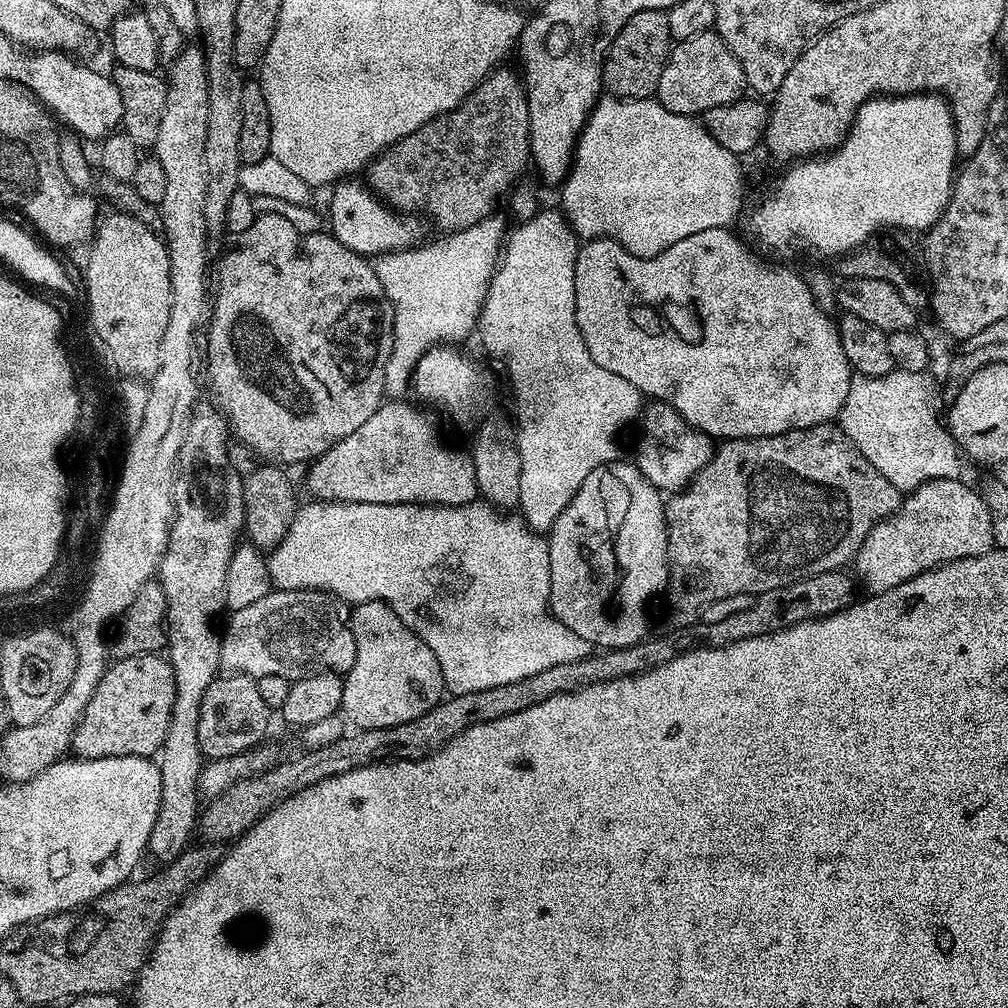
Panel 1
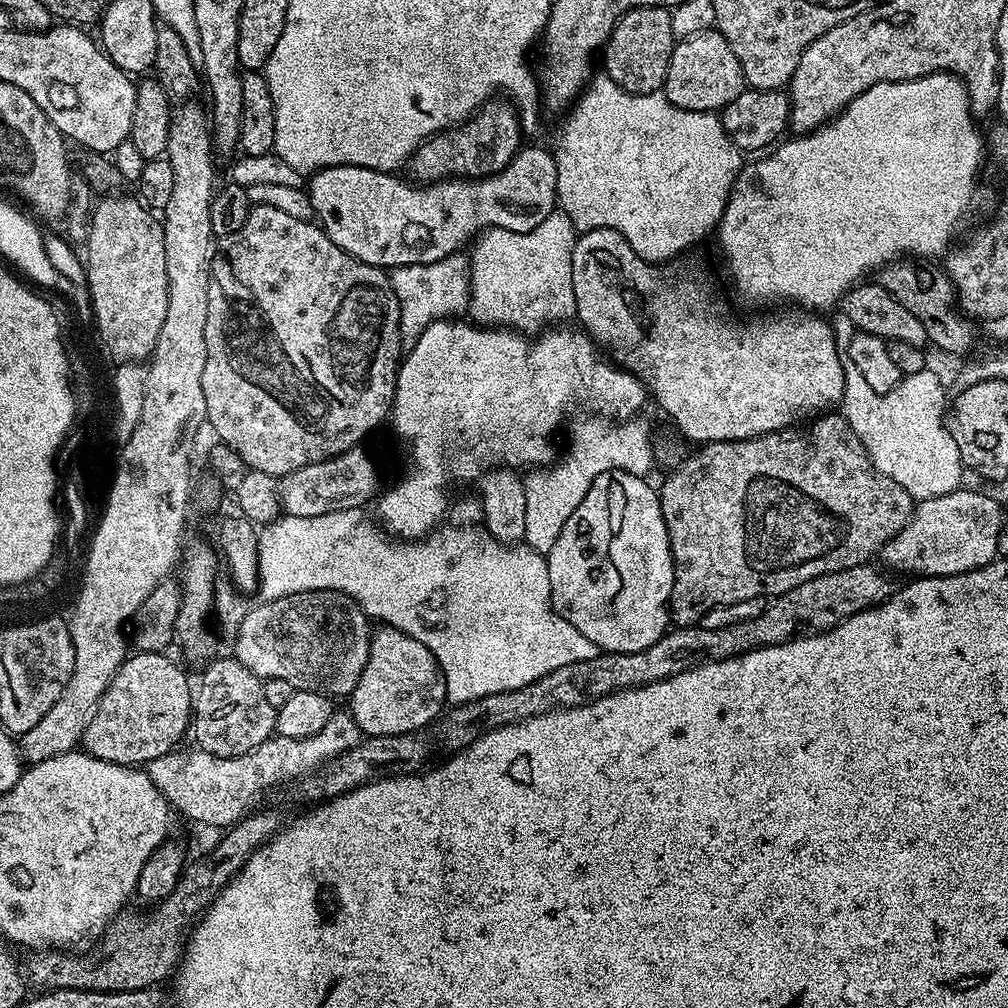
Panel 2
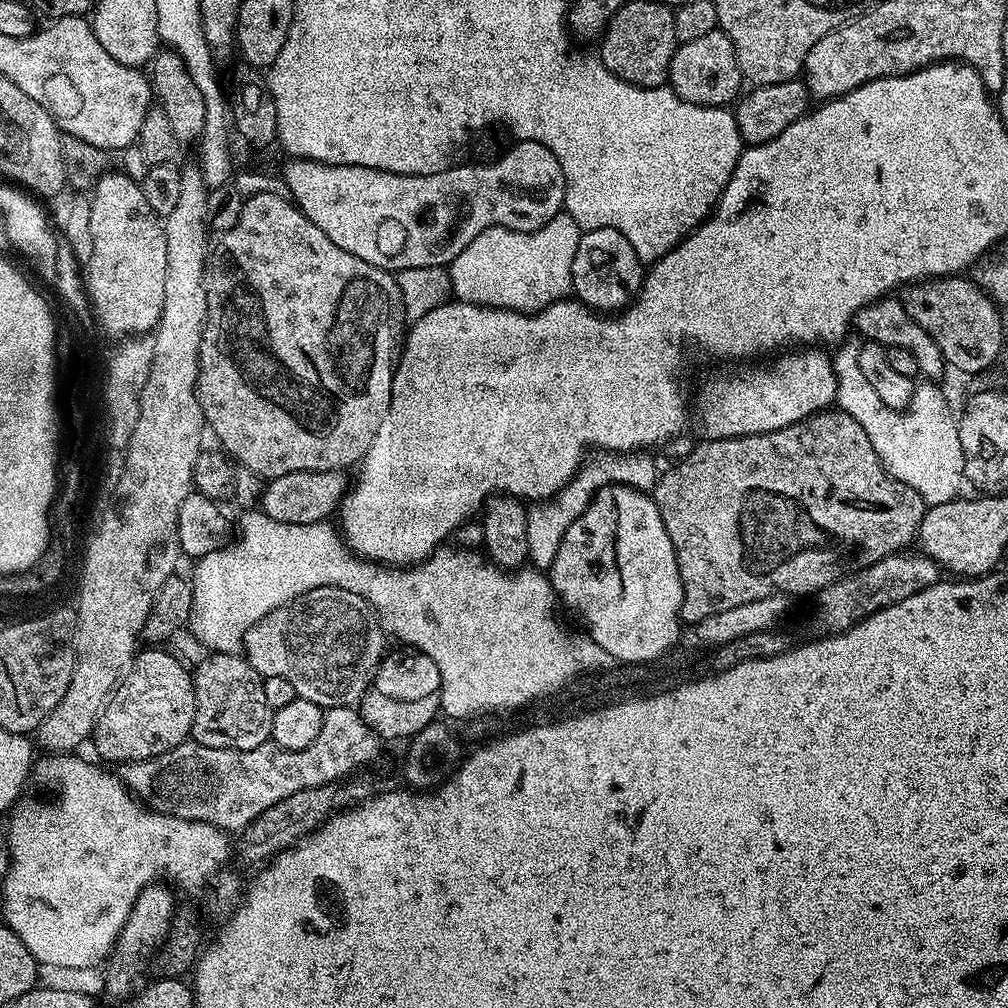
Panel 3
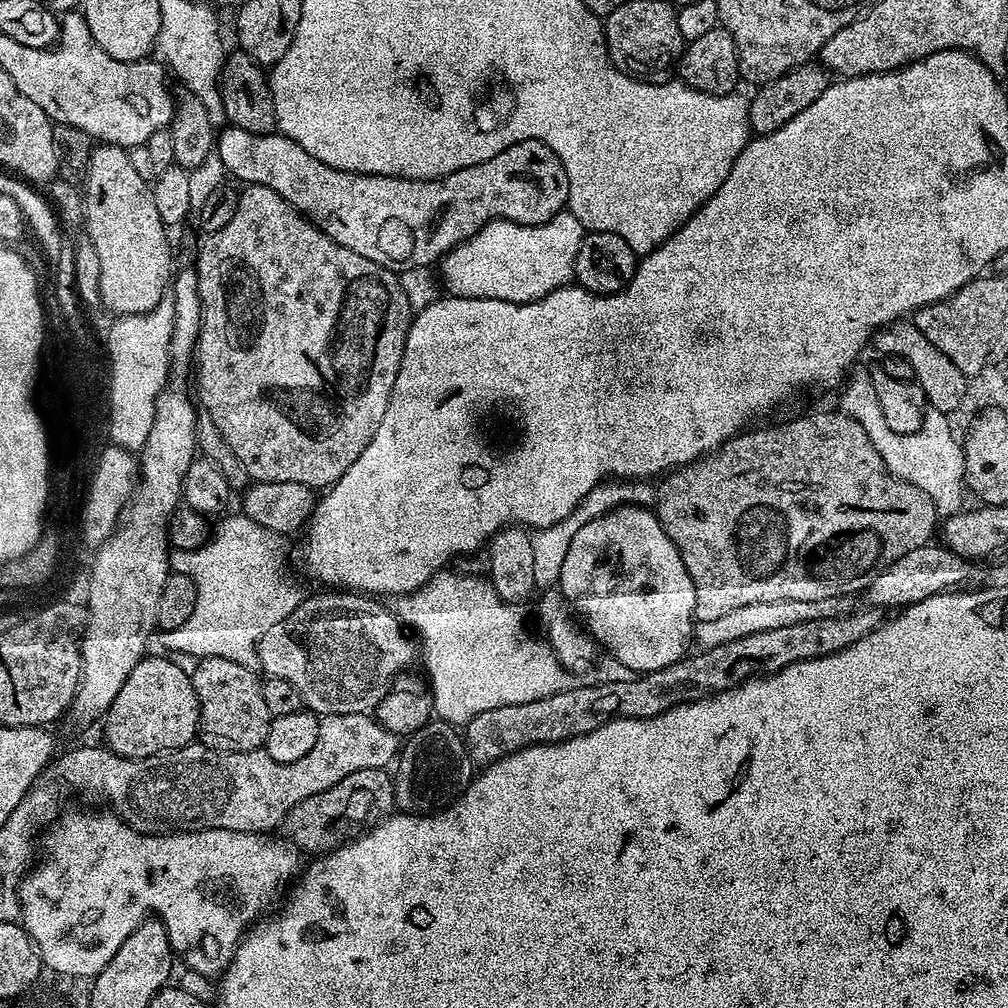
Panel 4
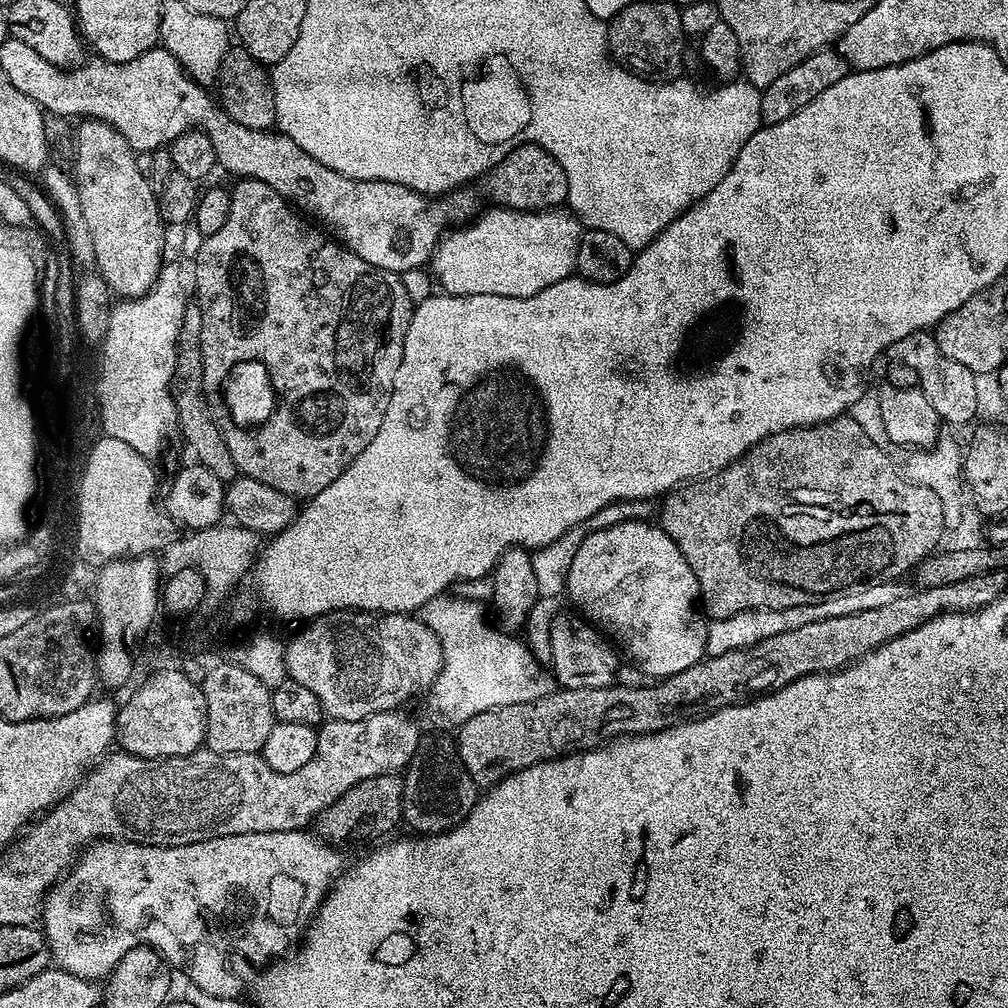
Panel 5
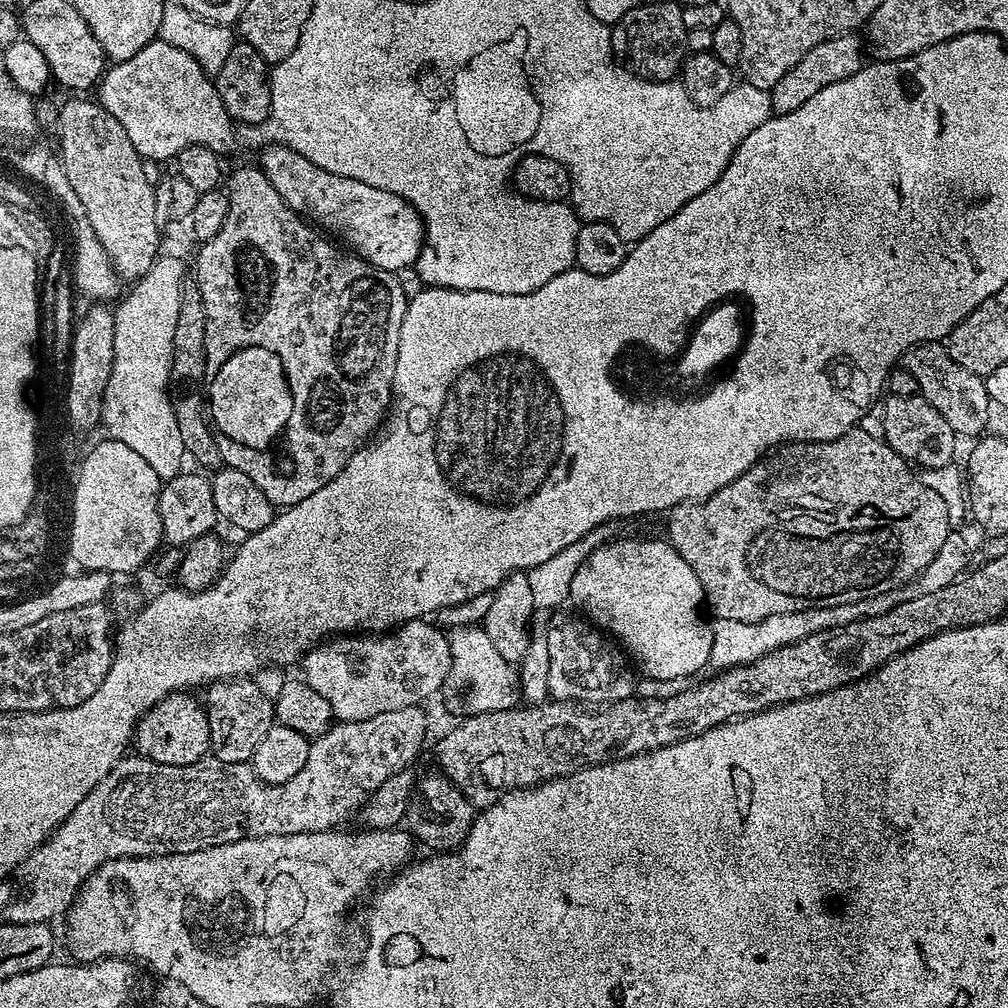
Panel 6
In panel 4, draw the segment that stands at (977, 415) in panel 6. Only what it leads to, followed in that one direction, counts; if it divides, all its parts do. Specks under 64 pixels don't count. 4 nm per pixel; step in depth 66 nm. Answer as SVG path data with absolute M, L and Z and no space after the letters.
M900 320L887 329L881 329L873 337L872 344L880 352L879 355L902 357L914 366L915 381L923 390L927 403L935 411L950 414L959 404L961 406L967 393L967 377L964 372L958 370L958 366L954 366L946 354L942 354L929 338L918 330L913 321Z

